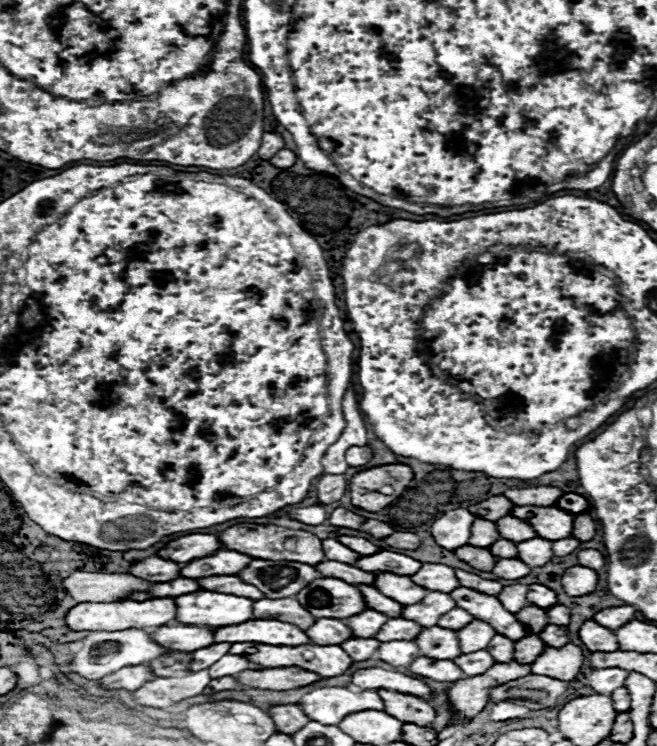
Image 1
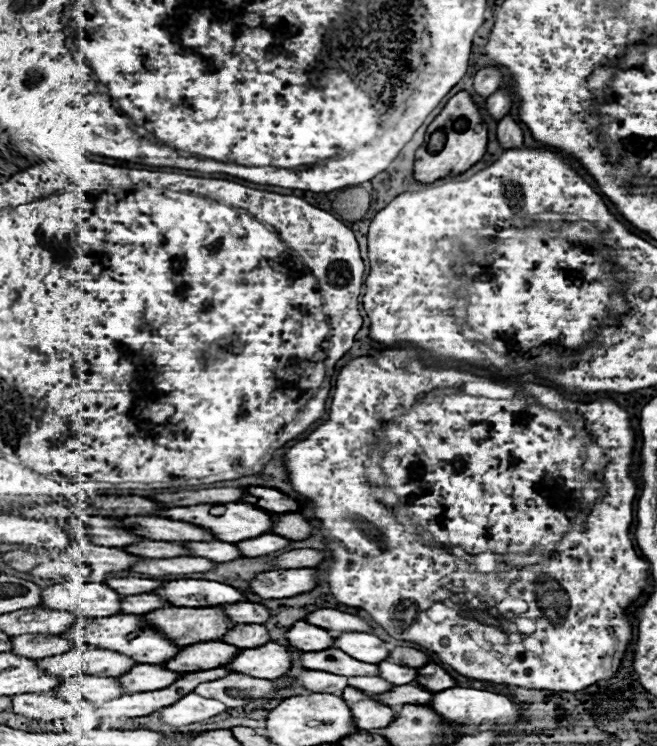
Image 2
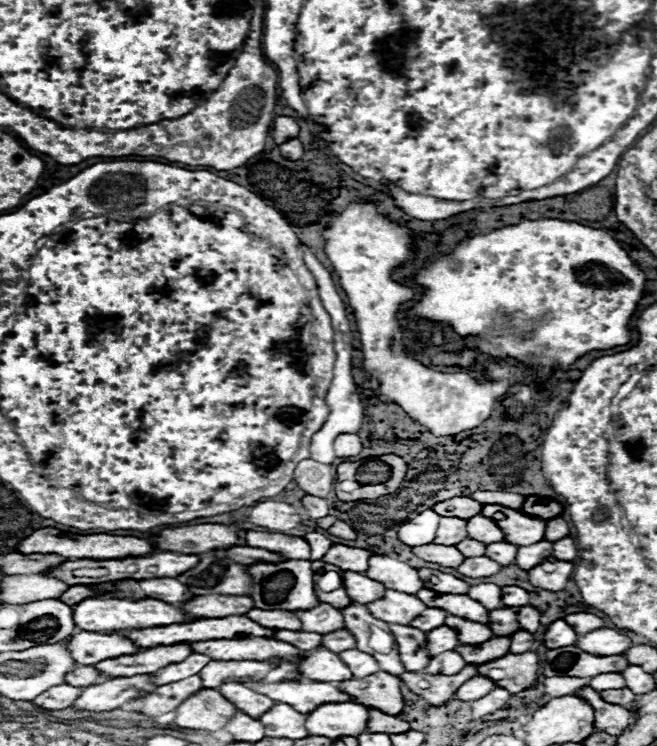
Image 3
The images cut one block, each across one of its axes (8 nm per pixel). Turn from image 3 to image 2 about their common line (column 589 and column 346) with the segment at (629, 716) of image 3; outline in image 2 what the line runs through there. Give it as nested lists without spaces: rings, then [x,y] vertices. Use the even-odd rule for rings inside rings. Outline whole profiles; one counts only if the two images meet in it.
[[[346,688],[342,698],[352,710],[352,718],[358,730],[386,728],[396,720],[394,708],[390,708],[388,704],[380,704],[378,700],[372,700],[372,696],[368,696],[366,692],[360,692],[356,688]]]

